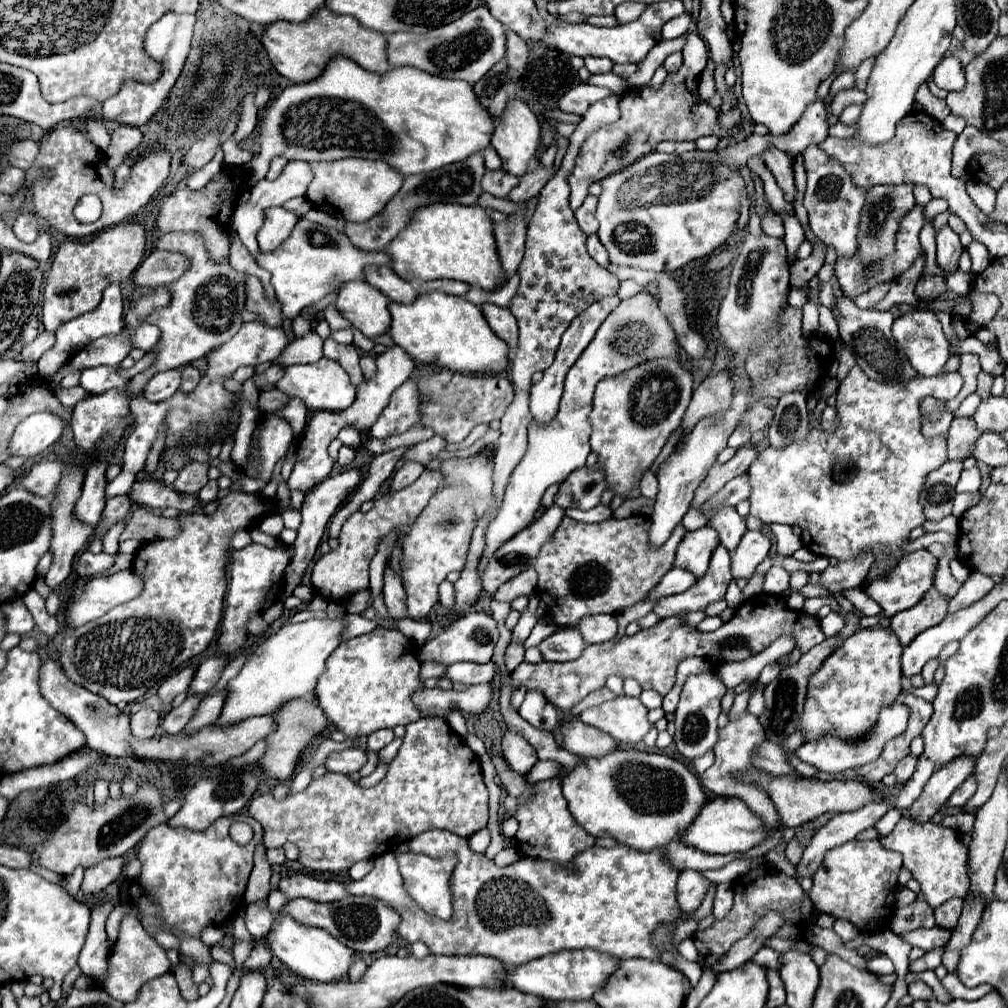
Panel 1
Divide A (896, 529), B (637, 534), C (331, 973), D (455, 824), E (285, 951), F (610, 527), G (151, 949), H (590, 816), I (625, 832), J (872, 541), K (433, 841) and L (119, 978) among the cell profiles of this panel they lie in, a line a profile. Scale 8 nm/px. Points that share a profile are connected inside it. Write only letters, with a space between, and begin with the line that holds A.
A J
B F
C E
D
G L
H I
K

